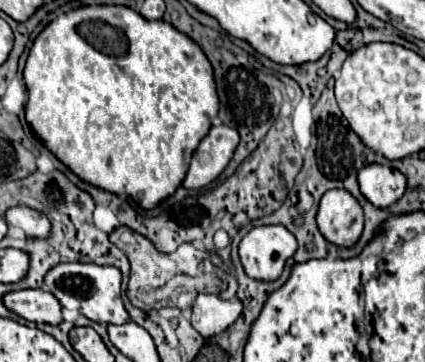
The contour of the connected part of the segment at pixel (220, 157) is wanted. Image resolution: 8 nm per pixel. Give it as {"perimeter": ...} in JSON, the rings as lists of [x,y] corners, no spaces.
{"perimeter":[[[224,124],[212,126],[192,156],[188,174],[184,178],[184,188],[198,190],[214,182],[232,160],[238,140],[240,136],[236,128]]]}

